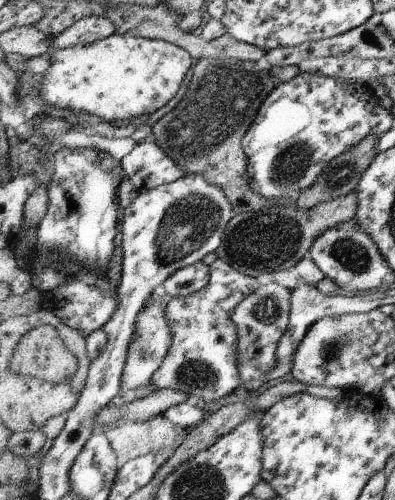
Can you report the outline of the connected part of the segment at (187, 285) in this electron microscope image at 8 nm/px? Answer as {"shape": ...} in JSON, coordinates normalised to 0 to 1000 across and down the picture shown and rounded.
{"shape":[[[511,520],[448,542],[425,562],[415,566],[433,596],[453,602],[476,588],[511,580],[532,562],[532,534]]]}

